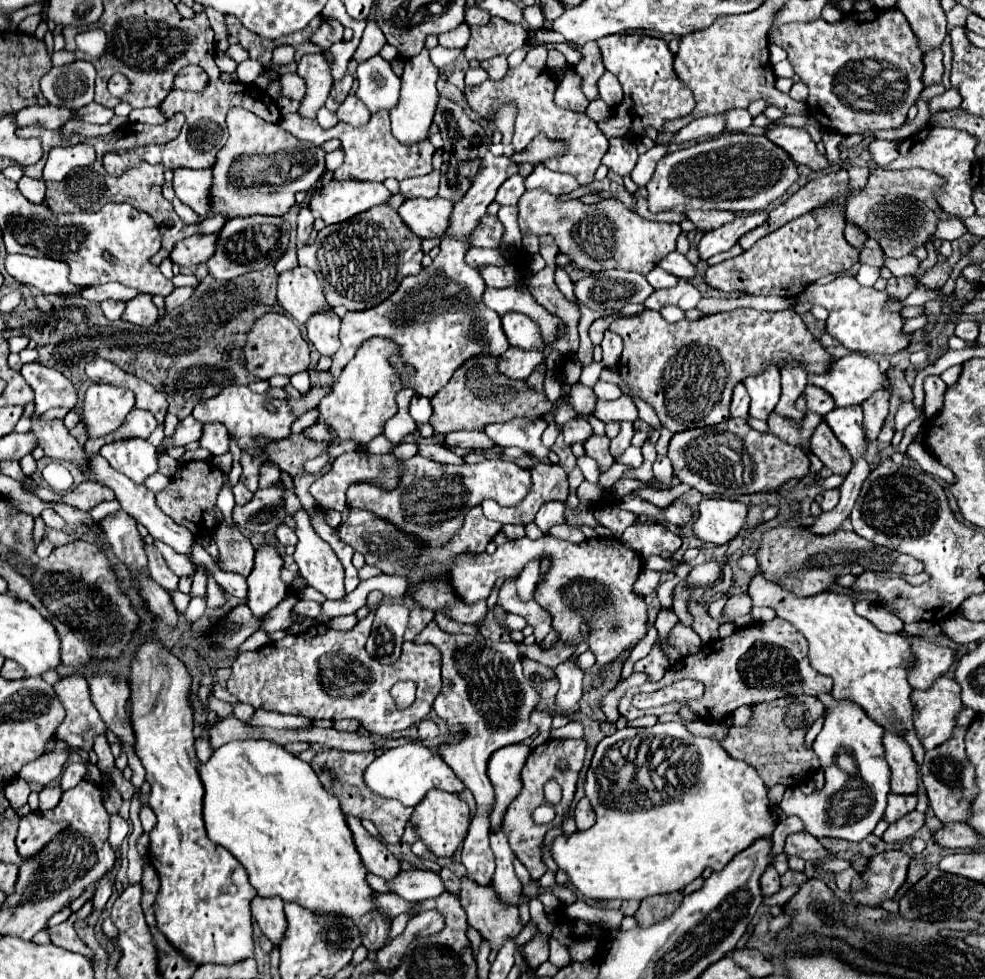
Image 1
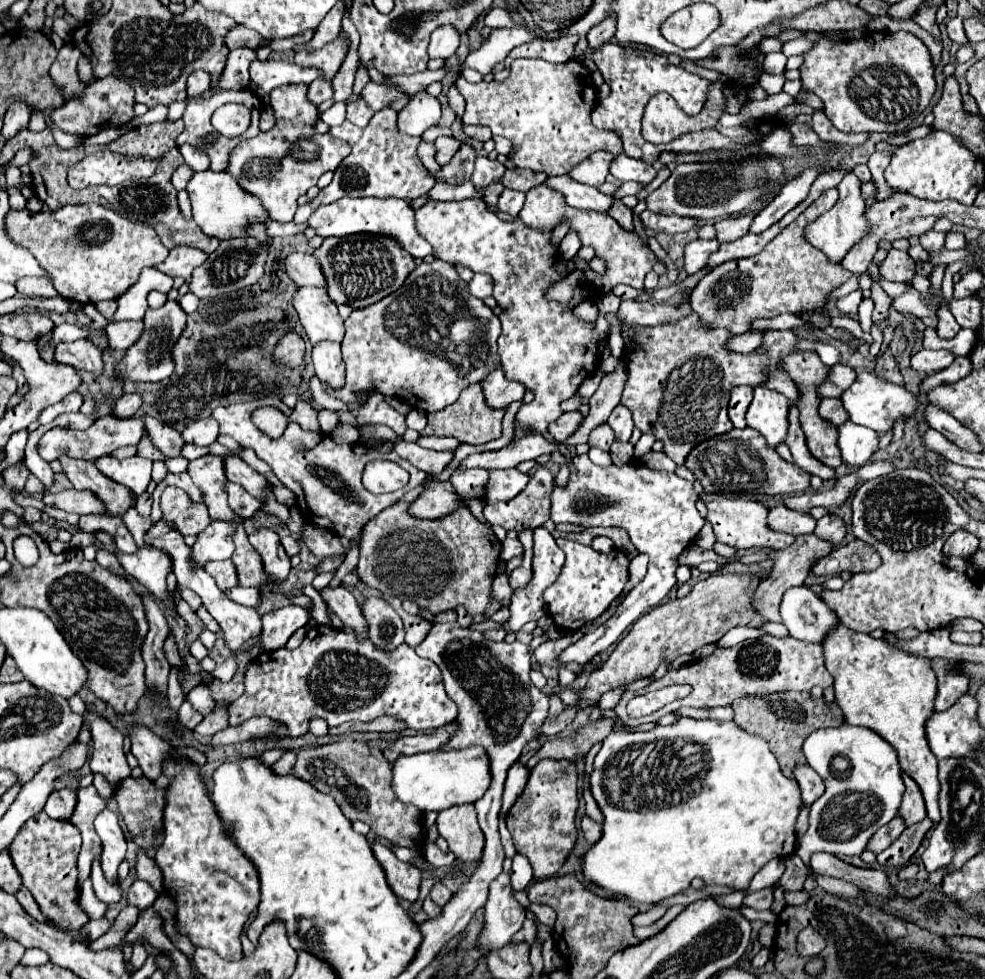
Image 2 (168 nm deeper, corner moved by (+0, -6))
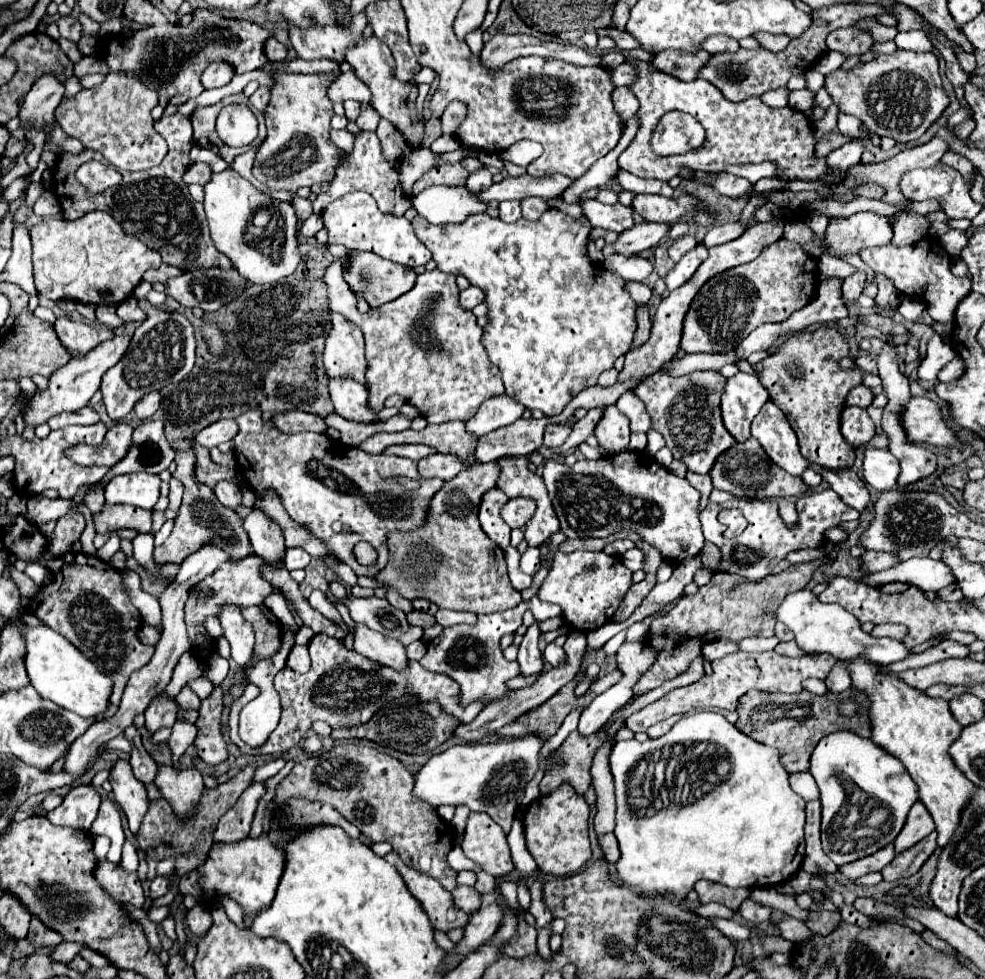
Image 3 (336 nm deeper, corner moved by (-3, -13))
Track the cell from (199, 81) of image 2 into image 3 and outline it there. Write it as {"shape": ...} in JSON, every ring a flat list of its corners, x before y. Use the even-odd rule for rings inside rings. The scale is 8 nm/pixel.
{"shape":[[215,61,215,63,209,63,201,75,201,81,203,81,203,87,205,89,213,89,213,87,223,87,227,85,235,75,235,69,225,63,225,61]]}

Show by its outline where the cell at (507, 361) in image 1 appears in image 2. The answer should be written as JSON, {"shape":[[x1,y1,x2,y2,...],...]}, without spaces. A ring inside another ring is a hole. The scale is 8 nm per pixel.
{"shape":[[502,368,488,374,488,378,482,382,482,390,486,396,486,402,492,408,504,408,514,400,522,400,526,388,520,382,512,382,502,374]]}

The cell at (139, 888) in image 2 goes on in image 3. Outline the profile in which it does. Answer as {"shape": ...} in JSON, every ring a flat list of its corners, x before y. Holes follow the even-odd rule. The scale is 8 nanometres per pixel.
{"shape":[[157,875,151,883,151,897,157,899,157,897,163,897,165,893,169,891,169,877,163,877,163,875]]}

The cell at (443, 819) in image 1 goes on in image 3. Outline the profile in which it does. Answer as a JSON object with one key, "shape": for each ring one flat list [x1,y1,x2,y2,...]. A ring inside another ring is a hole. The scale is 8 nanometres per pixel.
{"shape":[[485,813,469,815,461,847,469,859,479,863,493,877,505,877,509,871,513,871,507,835]]}

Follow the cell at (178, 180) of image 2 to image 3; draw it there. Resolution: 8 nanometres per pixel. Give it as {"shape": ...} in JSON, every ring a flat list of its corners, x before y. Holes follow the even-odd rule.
{"shape":[[193,163,193,165,189,167,189,171,183,175,183,181,185,181,187,185,191,185,191,183,201,183,201,185,205,185,211,175,213,175,213,173,211,173,211,167,209,167,207,163]]}

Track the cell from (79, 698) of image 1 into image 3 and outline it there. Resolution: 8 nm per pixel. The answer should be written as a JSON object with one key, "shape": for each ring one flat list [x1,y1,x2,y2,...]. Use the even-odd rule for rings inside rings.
{"shape":[[117,761,117,765,111,771,109,781,113,785,115,801,121,805,121,809,127,815,131,833,137,835,139,827,141,827,141,821,147,813,147,805,149,805,145,785,135,779,135,775,131,771,131,765,127,761]]}

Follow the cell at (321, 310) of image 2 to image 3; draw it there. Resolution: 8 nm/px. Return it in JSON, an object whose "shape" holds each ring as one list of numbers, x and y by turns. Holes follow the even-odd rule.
{"shape":[[331,313,333,329,327,337,323,363,327,367,329,377,351,377,353,381,365,385,365,341,363,333,357,325,341,317,339,313]]}

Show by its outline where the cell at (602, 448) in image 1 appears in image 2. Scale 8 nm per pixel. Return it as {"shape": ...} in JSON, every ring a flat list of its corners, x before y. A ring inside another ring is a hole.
{"shape":[[602,424,602,426,594,428,590,432,590,438,588,438,588,446,590,448,600,448,604,452,610,450,612,442,614,442,614,432,612,432,612,428,608,424]]}

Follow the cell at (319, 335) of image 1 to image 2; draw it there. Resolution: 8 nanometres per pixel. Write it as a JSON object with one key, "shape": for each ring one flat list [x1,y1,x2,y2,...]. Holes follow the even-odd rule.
{"shape":[[318,342,312,350,312,362,320,380,328,382,332,388,344,384,344,360,338,342]]}

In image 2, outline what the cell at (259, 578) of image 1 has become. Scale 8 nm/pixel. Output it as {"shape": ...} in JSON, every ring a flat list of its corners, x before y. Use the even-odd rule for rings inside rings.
{"shape":[[260,528,248,538,254,550,262,556,262,564,268,576,268,582,260,586,260,592,276,590,288,578,290,572,290,558,284,552,278,534,274,534,270,528]]}

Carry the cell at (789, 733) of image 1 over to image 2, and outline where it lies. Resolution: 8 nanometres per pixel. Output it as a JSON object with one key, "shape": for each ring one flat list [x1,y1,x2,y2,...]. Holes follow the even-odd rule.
{"shape":[[780,692,770,694,768,698,740,698,734,700,734,722,738,728,744,728,748,734,764,738,772,752,776,754,782,772,792,778,792,772,796,766,806,764,806,758,802,754,802,742,808,734,812,734,818,728,828,726,840,726,844,722,844,716,836,704,828,706,822,698,814,700,808,692]]}

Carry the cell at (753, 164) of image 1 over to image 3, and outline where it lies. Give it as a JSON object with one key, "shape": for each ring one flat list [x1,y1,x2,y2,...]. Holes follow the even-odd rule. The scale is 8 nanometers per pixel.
{"shape":[[635,195,631,209,639,213,645,221,655,221,655,223,669,223,677,221,681,215,695,213,695,209,701,207,701,203,689,195,681,195,677,199,665,199,661,195]]}

